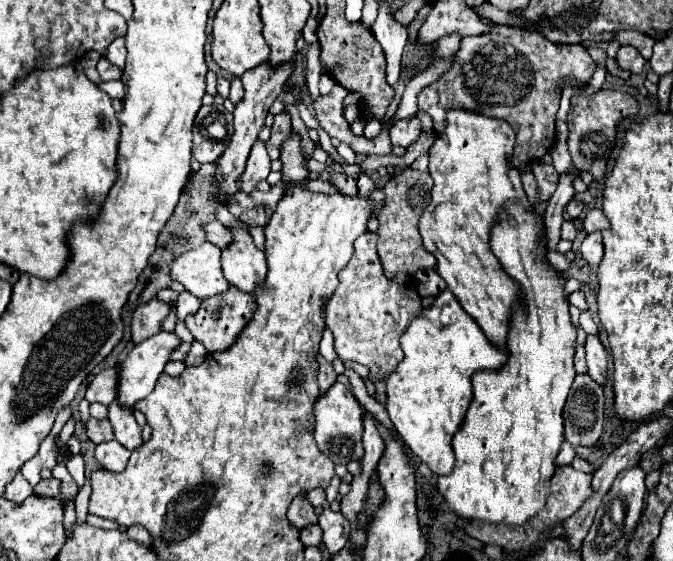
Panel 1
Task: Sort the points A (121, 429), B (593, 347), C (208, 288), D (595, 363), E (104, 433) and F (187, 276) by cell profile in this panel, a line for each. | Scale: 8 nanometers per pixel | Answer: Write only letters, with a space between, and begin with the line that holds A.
A
B D
C F
E

